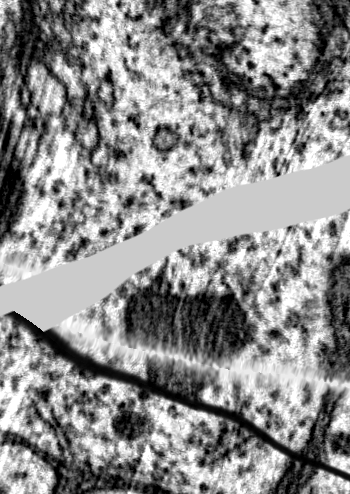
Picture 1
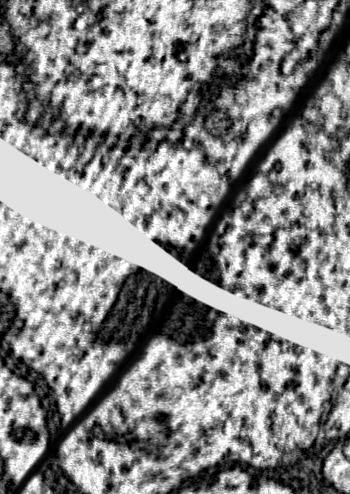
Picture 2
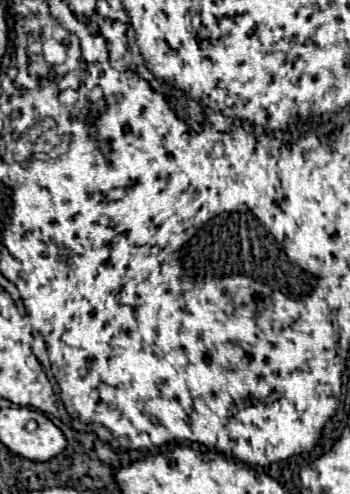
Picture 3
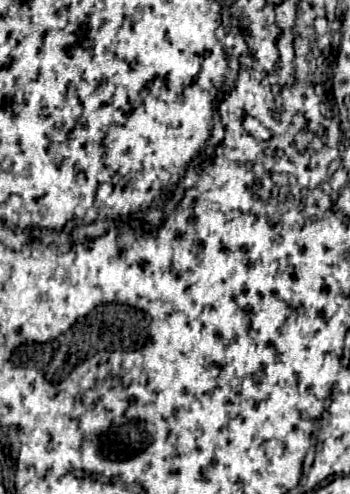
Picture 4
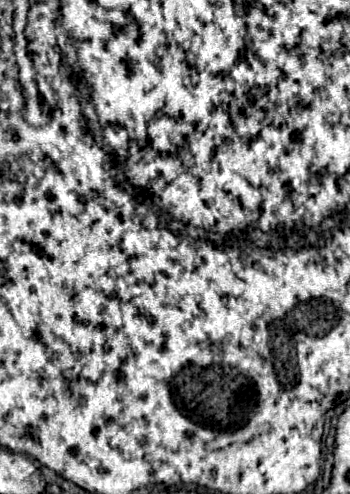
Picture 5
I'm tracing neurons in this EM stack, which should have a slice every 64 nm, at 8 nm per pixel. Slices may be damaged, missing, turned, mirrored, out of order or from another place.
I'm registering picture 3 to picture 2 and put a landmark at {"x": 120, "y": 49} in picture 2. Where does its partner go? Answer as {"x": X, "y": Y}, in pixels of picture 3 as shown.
{"x": 267, "y": 20}

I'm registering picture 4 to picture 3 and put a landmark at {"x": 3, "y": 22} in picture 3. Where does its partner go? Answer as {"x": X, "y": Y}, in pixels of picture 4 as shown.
{"x": 331, "y": 73}

